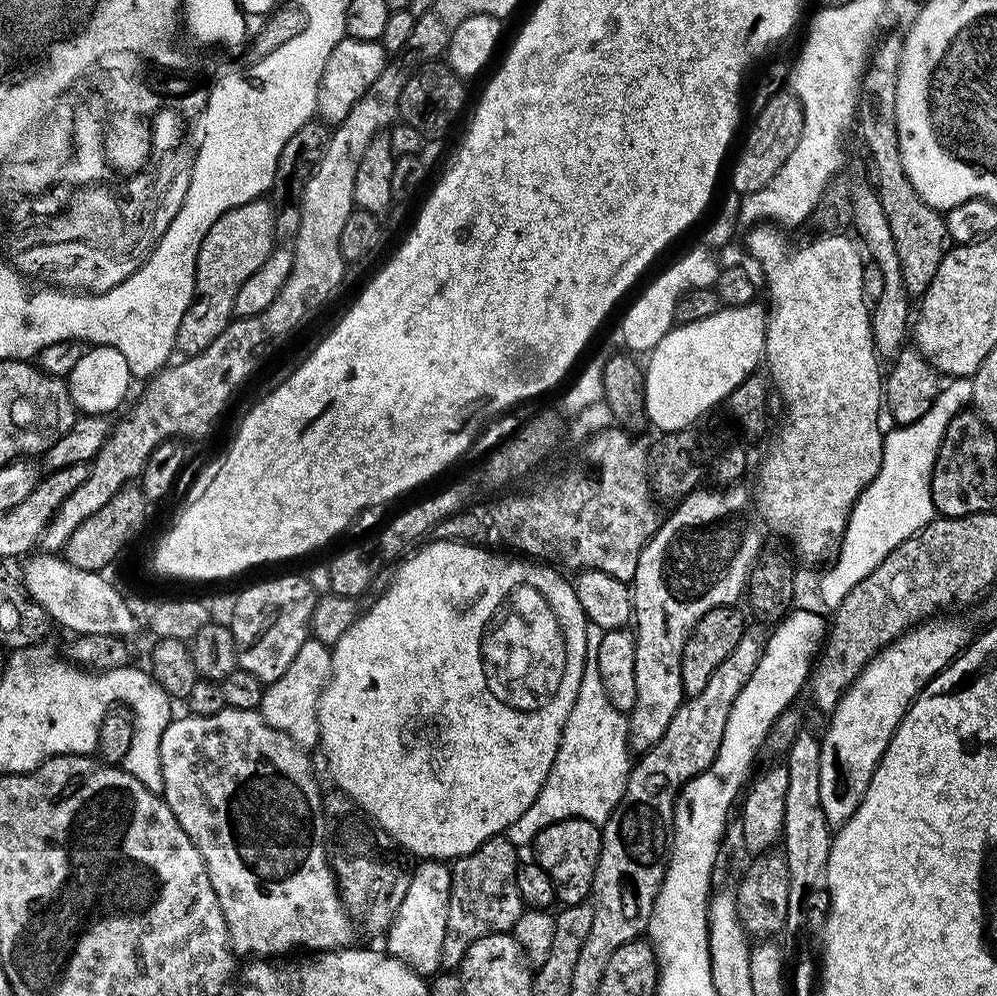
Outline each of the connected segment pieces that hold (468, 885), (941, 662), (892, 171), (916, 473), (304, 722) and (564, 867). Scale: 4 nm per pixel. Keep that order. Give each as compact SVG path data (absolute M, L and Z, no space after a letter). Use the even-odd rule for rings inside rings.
M501 834L482 842L478 850L461 856L451 865L450 910L446 914L446 938L442 942L441 969L459 969L466 950L470 950L470 946L474 946L478 938L513 931L519 916L526 909L516 881L516 854L518 848Z
M948 618L925 620L876 653L830 713L828 733L820 740L822 810L832 826L845 824L858 810L870 778L913 700L966 647L964 628Z
M888 36L875 45L870 63L864 69L858 93L858 128L868 139L868 152L876 167L875 187L890 222L890 234L894 234L894 246L898 250L898 262L902 266L902 278L909 297L920 298L930 286L938 266L948 252L948 221L937 209L931 208L916 193L904 169L898 146L896 129L896 79L900 73L900 59L904 49L904 36Z
M971 377L951 379L936 396L930 410L917 423L899 425L884 435L879 474L864 488L851 510L843 541L831 561L832 569L820 580L820 592L832 606L842 602L866 574L870 574L896 549L937 517L930 487L937 450L950 422L965 411L973 398Z
M309 638L304 643L302 650L298 650L298 654L294 658L294 663L312 662L314 668L296 668L288 667L286 674L282 674L282 678L278 678L273 684L267 685L264 689L264 697L258 709L260 716L272 727L272 731L280 732L284 736L288 736L298 747L305 750L315 749L320 743L320 727L318 726L318 706L320 705L320 694L323 692L328 679L332 677L332 648L329 645L318 642Z
M566 819L548 826L530 845L534 862L548 874L556 886L556 899L565 907L578 905L589 899L594 870L601 852L601 827L584 819Z

